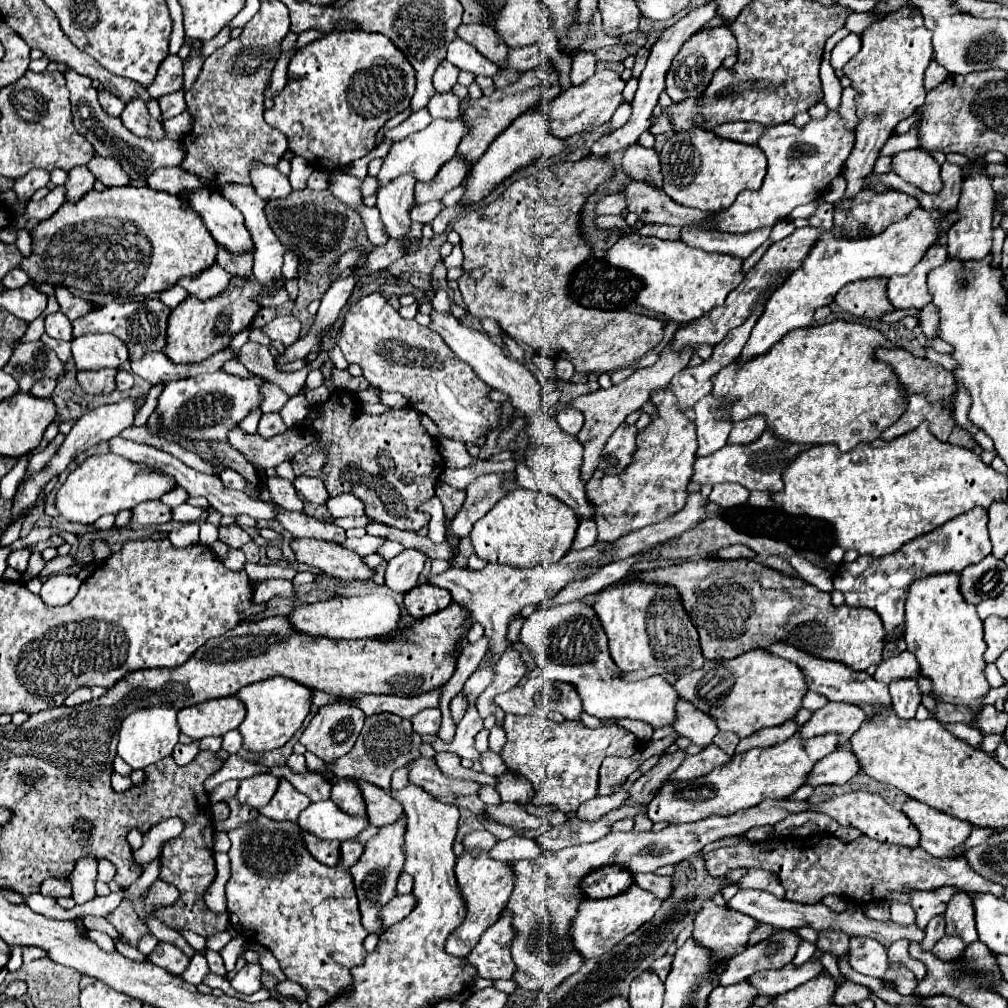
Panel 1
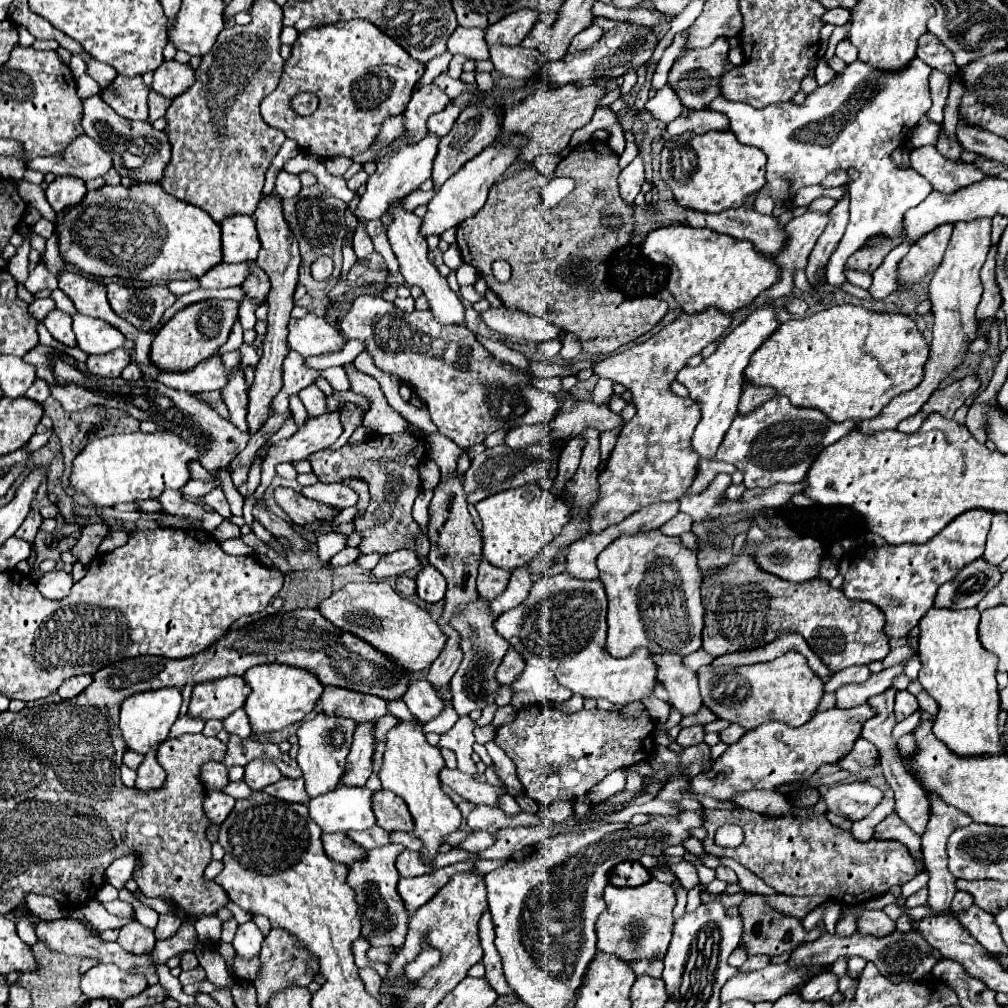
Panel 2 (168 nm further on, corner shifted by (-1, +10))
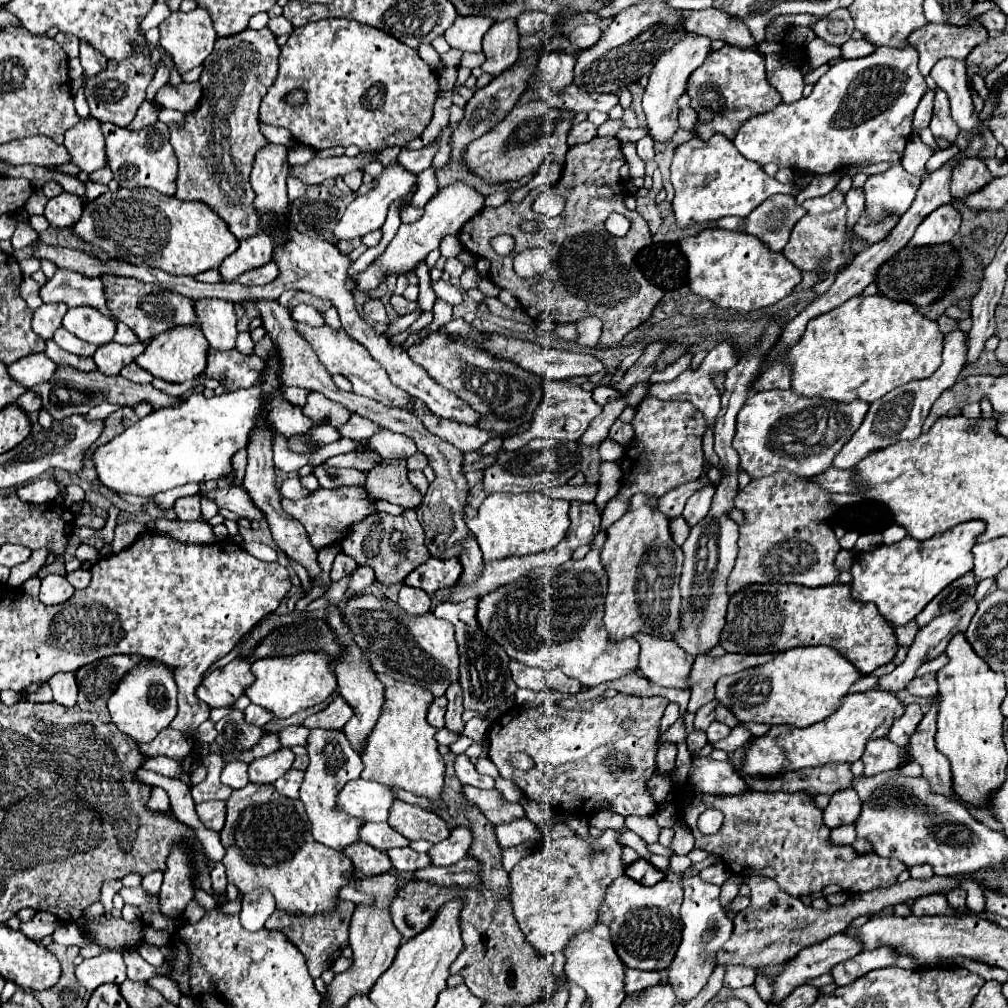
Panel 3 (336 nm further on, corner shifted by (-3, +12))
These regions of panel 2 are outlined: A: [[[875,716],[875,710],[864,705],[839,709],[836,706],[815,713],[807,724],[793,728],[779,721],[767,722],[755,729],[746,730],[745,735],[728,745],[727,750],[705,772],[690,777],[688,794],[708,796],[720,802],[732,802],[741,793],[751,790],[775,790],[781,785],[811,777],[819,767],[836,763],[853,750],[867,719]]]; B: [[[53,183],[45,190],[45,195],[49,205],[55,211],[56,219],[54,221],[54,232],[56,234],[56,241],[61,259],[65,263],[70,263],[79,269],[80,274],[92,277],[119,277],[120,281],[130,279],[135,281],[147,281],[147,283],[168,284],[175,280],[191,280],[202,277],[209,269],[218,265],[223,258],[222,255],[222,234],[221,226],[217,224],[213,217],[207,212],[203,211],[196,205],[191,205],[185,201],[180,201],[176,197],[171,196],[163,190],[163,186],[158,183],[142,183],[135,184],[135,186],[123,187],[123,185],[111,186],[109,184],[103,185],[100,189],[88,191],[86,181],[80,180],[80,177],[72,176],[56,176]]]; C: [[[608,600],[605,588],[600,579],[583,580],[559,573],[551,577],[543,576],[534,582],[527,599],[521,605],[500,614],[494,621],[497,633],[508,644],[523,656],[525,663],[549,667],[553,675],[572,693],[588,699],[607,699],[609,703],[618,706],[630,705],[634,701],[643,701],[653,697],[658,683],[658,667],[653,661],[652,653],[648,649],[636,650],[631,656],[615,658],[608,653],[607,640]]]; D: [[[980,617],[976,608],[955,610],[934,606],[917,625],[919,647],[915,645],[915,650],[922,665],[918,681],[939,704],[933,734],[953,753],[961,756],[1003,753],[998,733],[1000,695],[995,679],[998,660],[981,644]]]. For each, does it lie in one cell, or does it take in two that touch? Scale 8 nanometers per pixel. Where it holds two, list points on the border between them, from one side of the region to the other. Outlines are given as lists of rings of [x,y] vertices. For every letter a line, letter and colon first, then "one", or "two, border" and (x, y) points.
A: one
B: two, border (88, 191), (76, 204), (56, 214)
C: one
D: one

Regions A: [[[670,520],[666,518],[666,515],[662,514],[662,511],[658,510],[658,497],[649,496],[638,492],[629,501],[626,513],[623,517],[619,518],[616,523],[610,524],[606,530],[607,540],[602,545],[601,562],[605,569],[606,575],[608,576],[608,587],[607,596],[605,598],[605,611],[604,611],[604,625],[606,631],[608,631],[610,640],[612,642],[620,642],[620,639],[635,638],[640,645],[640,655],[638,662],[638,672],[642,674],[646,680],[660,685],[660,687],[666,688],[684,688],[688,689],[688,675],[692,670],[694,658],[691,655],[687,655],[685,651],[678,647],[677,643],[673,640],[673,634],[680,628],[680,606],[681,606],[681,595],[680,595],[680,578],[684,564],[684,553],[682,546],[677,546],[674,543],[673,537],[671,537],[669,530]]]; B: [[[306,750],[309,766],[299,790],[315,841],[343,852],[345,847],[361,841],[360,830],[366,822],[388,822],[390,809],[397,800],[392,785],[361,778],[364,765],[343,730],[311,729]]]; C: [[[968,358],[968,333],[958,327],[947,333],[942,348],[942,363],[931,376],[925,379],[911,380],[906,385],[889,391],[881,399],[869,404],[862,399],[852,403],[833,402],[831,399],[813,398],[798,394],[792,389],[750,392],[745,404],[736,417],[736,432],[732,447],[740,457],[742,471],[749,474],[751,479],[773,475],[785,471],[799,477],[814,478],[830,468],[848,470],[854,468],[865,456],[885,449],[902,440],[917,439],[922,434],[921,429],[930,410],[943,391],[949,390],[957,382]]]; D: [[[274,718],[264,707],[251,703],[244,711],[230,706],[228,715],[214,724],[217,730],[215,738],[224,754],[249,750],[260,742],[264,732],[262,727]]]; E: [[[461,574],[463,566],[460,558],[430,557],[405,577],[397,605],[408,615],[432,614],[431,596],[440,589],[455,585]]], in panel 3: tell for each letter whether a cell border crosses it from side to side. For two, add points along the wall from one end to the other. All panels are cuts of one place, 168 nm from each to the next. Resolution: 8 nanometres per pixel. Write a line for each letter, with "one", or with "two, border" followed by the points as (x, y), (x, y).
A: two, border (632, 636), (640, 632), (654, 633), (671, 640)
B: two, border (360, 776), (352, 778), (337, 794), (336, 805), (354, 817), (361, 817), (365, 822)
C: two, border (870, 404), (860, 425), (832, 458), (830, 467)
D: two, border (244, 711), (243, 716), (247, 722), (261, 727)
E: two, border (404, 585), (407, 584), (421, 588), (430, 596)

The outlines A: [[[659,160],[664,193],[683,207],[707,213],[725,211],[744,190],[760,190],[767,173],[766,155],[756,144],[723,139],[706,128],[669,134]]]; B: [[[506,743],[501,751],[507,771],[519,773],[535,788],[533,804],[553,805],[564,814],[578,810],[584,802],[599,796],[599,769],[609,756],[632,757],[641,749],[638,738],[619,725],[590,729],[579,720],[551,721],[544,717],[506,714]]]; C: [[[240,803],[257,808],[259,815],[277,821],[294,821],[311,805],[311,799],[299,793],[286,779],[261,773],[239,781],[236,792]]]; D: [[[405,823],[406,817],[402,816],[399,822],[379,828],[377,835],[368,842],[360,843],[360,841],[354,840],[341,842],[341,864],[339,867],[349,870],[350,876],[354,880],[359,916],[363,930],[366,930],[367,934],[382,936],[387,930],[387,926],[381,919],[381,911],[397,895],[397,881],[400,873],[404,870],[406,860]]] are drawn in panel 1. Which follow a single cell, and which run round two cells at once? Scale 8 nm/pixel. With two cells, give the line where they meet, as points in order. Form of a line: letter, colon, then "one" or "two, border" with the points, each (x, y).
A: one
B: one
C: two, border (279, 780), (271, 799), (263, 806), (257, 808)
D: two, border (367, 842), (360, 857), (349, 869)

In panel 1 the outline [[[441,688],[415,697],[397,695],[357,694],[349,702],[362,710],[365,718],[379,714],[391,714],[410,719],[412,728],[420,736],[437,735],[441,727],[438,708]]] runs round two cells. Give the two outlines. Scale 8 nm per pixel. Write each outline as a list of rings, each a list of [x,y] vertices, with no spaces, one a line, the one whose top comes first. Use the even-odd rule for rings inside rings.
[[[441,688],[410,698],[397,695],[357,694],[349,699],[349,702],[353,707],[362,710],[365,718],[391,714],[410,719],[424,709],[438,708],[440,694]]]
[[[429,708],[416,713],[410,718],[412,728],[420,736],[437,735],[441,727],[441,712],[437,708]]]

